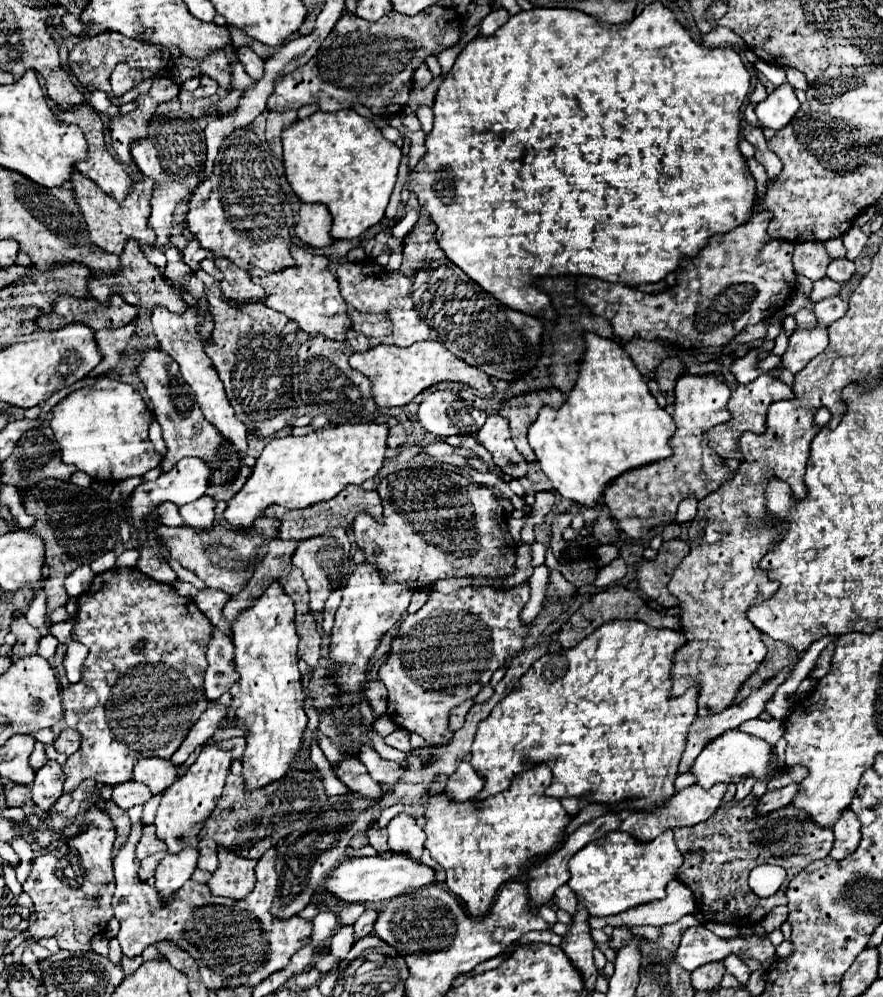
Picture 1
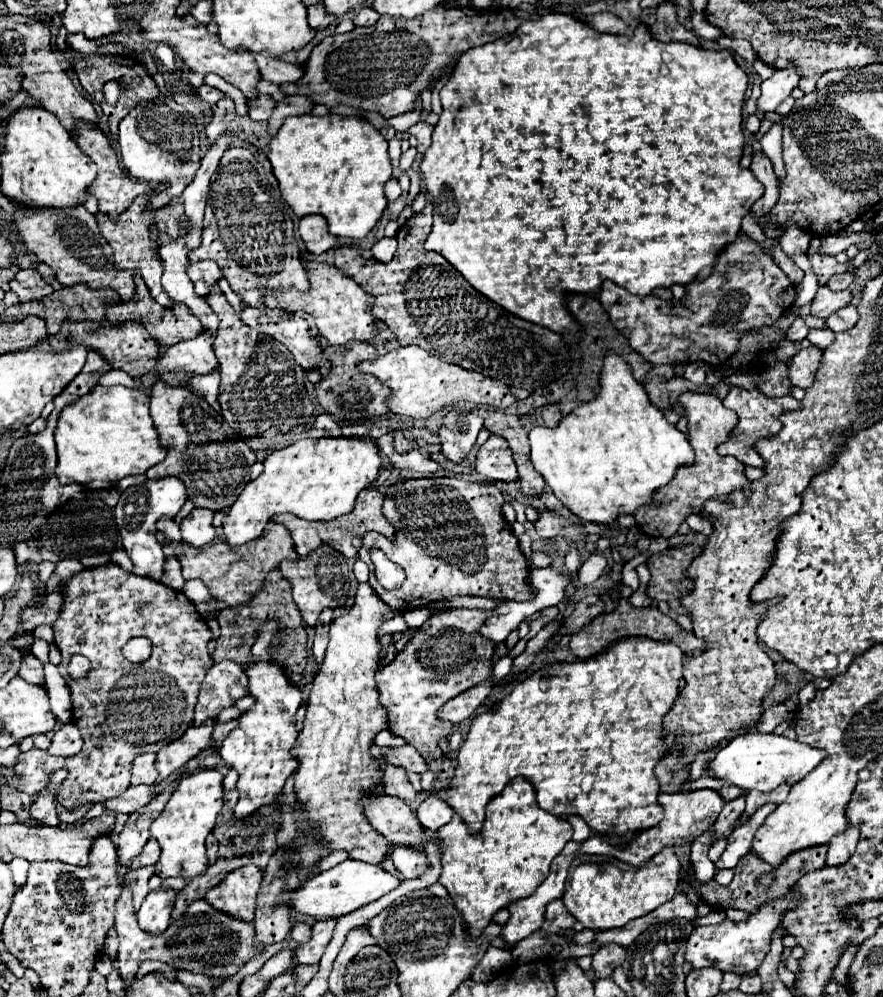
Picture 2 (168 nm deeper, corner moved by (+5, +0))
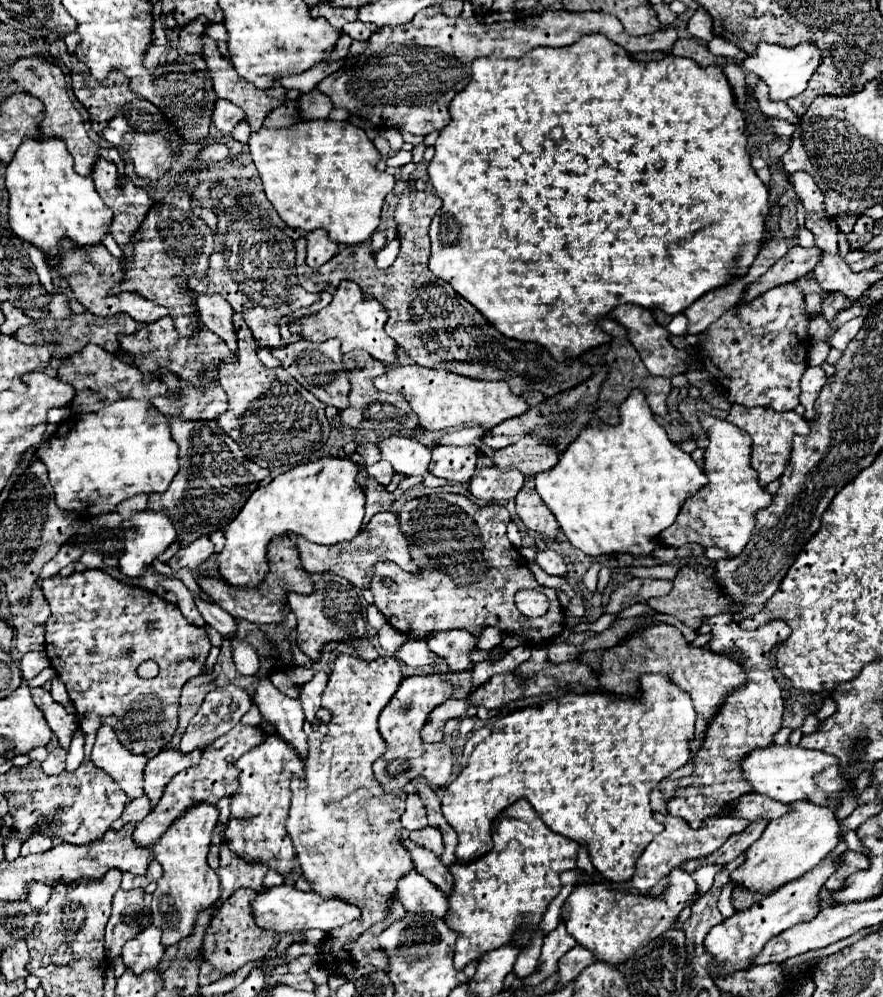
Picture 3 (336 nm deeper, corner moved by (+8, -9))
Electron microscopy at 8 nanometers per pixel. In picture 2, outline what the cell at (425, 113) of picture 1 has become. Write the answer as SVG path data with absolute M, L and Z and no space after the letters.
M417 122L415 126L411 126L409 130L409 136L413 136L417 140L417 150L423 154L429 146L431 146L431 132L433 132L433 126L427 124L427 122Z

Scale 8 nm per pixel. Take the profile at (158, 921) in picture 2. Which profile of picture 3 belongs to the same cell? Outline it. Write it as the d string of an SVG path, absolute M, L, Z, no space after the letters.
M148 925L134 939L130 939L122 949L124 965L134 969L136 975L142 971L156 967L162 961L164 945L162 945L162 929L156 925Z

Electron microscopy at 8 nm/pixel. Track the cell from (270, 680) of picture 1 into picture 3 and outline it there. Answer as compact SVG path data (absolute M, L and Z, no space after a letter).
M262 731L264 741L244 753L236 763L240 789L232 795L232 813L226 827L228 847L246 861L268 863L270 869L282 875L294 869L294 847L286 831L286 819L290 809L290 779L304 771L304 761L296 749L284 741L278 733Z

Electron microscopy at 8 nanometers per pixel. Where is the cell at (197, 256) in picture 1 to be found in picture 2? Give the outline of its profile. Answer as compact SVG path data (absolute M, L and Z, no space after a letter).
M207 260L207 262L195 262L189 264L189 278L195 284L195 292L199 296L207 296L211 292L211 288L221 280L221 270L215 262Z

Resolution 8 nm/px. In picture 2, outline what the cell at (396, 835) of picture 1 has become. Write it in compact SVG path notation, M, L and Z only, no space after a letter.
M395 846L395 850L391 852L391 860L405 878L419 878L429 868L429 860L425 854L405 846Z

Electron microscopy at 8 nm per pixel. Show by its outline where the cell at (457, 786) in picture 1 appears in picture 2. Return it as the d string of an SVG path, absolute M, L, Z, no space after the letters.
M429 794L419 806L417 806L417 820L421 822L423 828L427 830L439 830L441 826L449 824L453 818L453 810L449 808L449 804L445 804L441 798L437 798L437 794Z

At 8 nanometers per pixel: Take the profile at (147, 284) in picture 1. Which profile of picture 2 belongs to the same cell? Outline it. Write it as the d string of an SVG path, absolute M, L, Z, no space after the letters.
M135 274L135 286L137 286L137 294L135 294L133 300L107 306L107 320L111 324L121 324L121 322L129 322L129 320L141 322L147 328L149 336L153 340L157 340L159 344L167 346L167 348L177 344L177 342L195 338L197 334L201 334L201 330L205 330L205 328L201 328L201 322L197 322L197 318L189 312L189 308L185 304L177 304L173 310L171 308L163 308L161 304L157 304L151 298L151 294L149 294L149 290L147 290L147 286L145 286L145 282L143 282L143 278L139 274Z

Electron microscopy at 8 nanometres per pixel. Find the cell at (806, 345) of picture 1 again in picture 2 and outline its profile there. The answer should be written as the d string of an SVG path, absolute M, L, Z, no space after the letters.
M811 346L811 348L797 352L791 358L791 366L789 366L789 376L791 376L793 386L807 390L813 384L815 372L819 370L819 364L821 364L821 350L817 346Z

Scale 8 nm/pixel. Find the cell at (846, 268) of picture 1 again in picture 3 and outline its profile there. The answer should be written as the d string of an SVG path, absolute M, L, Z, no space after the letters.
M830 293L826 299L824 299L824 303L822 303L822 315L830 321L840 309L844 309L844 307L848 307L852 301L848 299L848 297L844 297L842 293Z

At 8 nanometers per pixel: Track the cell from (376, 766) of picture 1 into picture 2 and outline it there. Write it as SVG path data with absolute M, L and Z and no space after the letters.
M381 764L381 770L383 770L383 792L385 794L397 796L403 802L413 802L417 798L417 792L413 790L405 768L395 768L391 764Z

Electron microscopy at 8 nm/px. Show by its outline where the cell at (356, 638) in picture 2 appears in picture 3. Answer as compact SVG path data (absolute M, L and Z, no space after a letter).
M338 653L334 659L334 671L328 677L326 689L322 693L322 709L332 713L328 723L328 733L312 733L308 737L308 757L304 759L304 779L292 779L292 807L286 829L292 837L294 849L300 859L300 869L308 881L312 881L314 891L326 897L346 899L362 909L362 915L338 931L326 935L326 941L320 949L320 957L298 957L290 971L304 973L310 965L328 959L330 955L348 953L352 949L352 941L364 933L370 925L382 921L386 917L386 901L396 893L396 881L404 871L412 869L410 853L400 843L400 815L404 811L406 793L386 793L382 783L374 779L372 763L386 751L386 741L378 735L378 715L384 705L392 699L398 683L402 681L402 673L398 669L398 661L394 657L378 657L376 661L362 661L358 657Z

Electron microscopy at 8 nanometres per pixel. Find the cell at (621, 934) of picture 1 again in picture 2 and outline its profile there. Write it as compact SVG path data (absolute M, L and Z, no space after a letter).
M607 944L607 946L599 948L599 950L593 954L593 964L591 964L591 970L595 972L597 980L601 980L601 978L611 978L613 970L623 964L625 952L627 952L627 950L625 950L623 946L619 946L619 944Z

